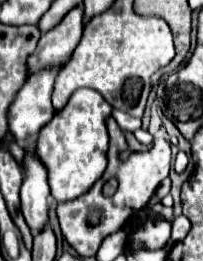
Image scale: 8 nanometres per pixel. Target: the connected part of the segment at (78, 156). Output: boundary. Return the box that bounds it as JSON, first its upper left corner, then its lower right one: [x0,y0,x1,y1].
[36,88,112,202]

